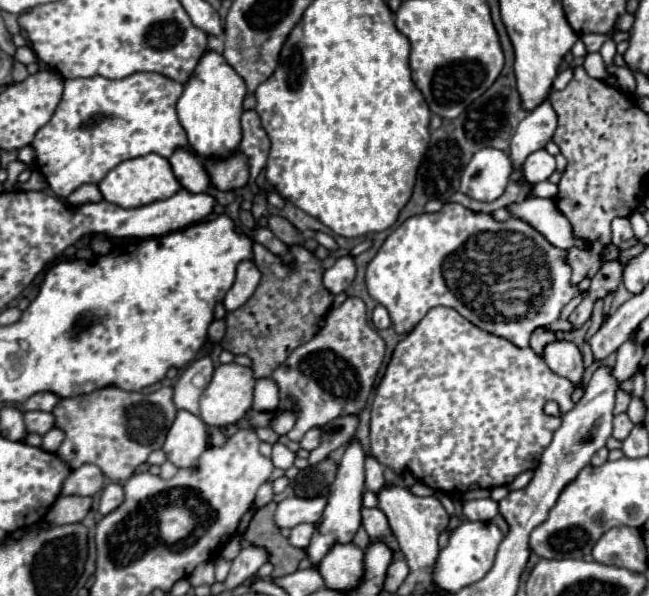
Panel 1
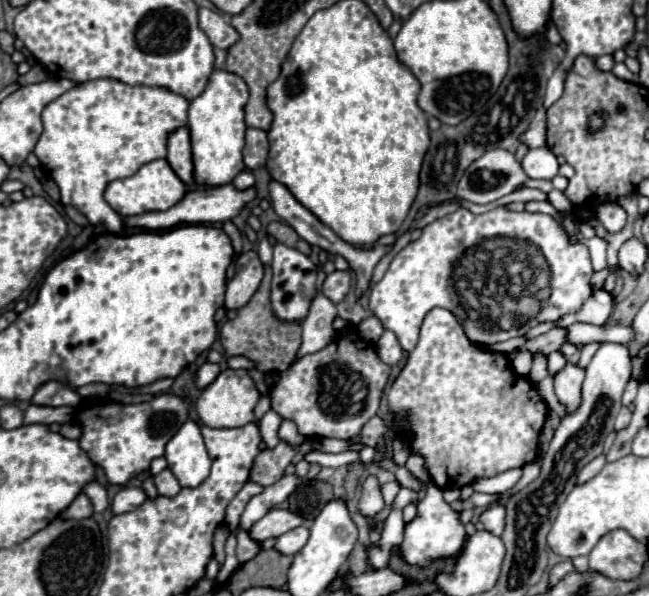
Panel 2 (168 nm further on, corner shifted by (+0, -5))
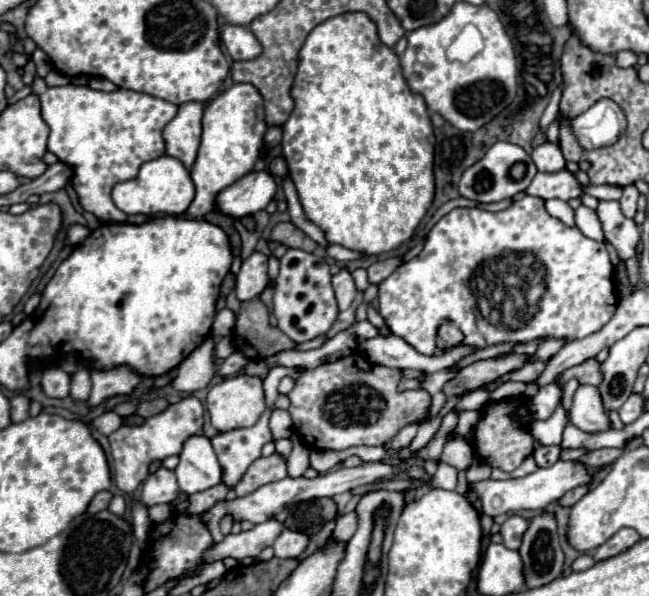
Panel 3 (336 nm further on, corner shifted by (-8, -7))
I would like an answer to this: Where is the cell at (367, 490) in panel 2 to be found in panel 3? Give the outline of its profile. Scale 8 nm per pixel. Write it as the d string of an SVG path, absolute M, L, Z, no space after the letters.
M346 513L336 519L336 527L330 539L336 543L348 543L348 539L352 537L352 531L356 531L356 513Z

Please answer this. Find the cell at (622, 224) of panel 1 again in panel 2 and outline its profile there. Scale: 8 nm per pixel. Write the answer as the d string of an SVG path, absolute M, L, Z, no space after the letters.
M600 205L600 213L596 215L608 233L620 233L626 227L628 215L620 205Z

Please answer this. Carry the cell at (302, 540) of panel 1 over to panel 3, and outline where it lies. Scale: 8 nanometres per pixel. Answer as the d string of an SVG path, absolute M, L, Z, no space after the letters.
M282 529L278 539L274 541L272 549L274 549L276 557L286 559L286 557L298 557L306 549L306 545L308 545L308 537L306 535Z

